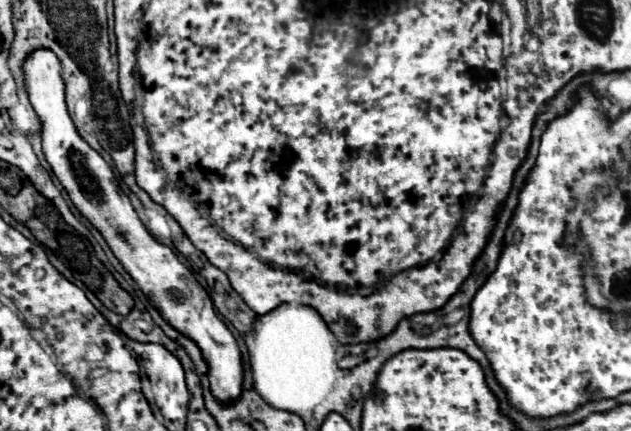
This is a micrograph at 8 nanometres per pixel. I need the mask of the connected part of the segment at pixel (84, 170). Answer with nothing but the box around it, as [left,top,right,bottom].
[21,47,243,403]

